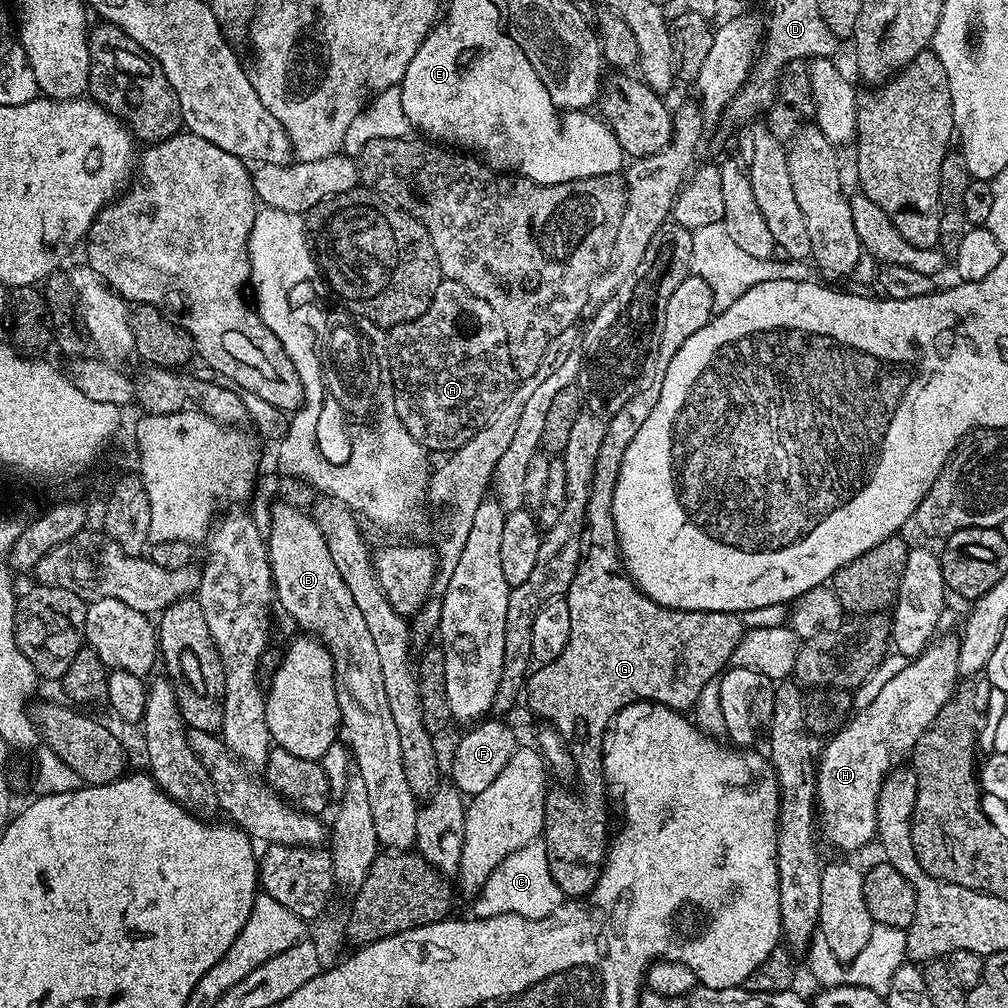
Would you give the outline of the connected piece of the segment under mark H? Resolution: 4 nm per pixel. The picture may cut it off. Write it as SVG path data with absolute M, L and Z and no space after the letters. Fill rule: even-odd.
M953 634L953 636L942 636L943 635L939 638L933 639L932 643L929 644L919 656L909 659L906 670L901 670L899 674L894 674L894 678L890 678L890 682L886 682L886 686L882 686L878 698L874 698L874 702L870 702L870 706L859 709L859 711L857 711L855 715L853 715L851 719L849 719L847 723L845 723L844 726L827 741L829 744L826 745L825 748L823 745L822 751L819 753L818 763L816 766L816 803L818 805L818 824L821 828L823 837L825 834L829 842L838 848L842 848L848 852L856 852L859 848L864 848L868 843L873 843L873 841L876 840L876 811L878 810L878 794L880 793L881 782L892 773L893 768L901 767L901 765L911 757L912 751L916 749L918 738L922 738L922 734L929 726L931 726L934 722L934 718L938 718L942 706L946 706L946 702L953 699L954 692L952 692L952 687L955 686L956 680L958 681L958 677L960 676L960 667L958 666L960 638L959 635L956 634Z

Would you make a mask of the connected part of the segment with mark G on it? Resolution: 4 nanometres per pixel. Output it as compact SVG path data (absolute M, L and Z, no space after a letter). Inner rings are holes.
M645 382L638 394L614 414L610 430L602 438L598 462L594 462L594 482L590 482L590 502L586 502L580 561L574 582L570 582L566 593L570 606L570 642L566 642L566 650L554 662L539 665L526 680L526 700L528 696L533 714L541 716L565 738L571 738L576 728L592 728L592 736L605 736L606 726L611 725L612 719L636 700L659 702L677 710L695 709L702 686L713 683L729 667L734 646L738 646L746 631L735 612L687 612L662 606L644 595L624 571L612 513L614 486L618 482L618 470L622 470L622 458L626 458L626 446L642 430L642 422L650 418L659 393L659 383Z

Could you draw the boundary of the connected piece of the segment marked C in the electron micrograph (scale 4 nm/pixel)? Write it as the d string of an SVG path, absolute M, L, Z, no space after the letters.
M537 838L508 855L490 874L485 886L473 899L473 915L477 919L484 919L512 913L531 920L541 920L563 907L565 900L564 892L550 874L549 855L546 854L544 841Z

